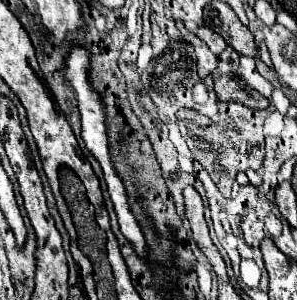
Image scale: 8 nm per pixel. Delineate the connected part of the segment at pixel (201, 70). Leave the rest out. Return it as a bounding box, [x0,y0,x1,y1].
[177,20,219,78]

